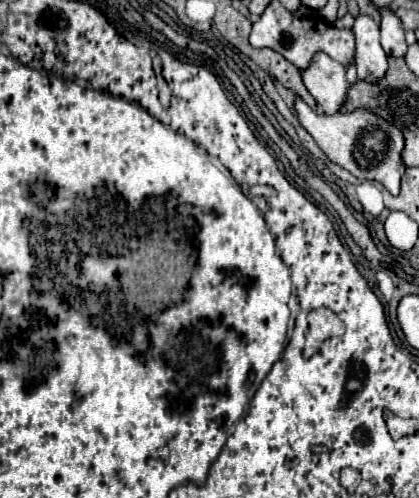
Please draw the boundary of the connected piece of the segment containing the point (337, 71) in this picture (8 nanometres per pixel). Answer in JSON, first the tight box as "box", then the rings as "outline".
{"box":[301,52,349,114],"outline":[[[319,52],[307,70],[301,72],[303,82],[317,104],[325,110],[325,114],[339,112],[345,102],[345,92],[349,90],[349,82],[345,78],[345,66]]]}

